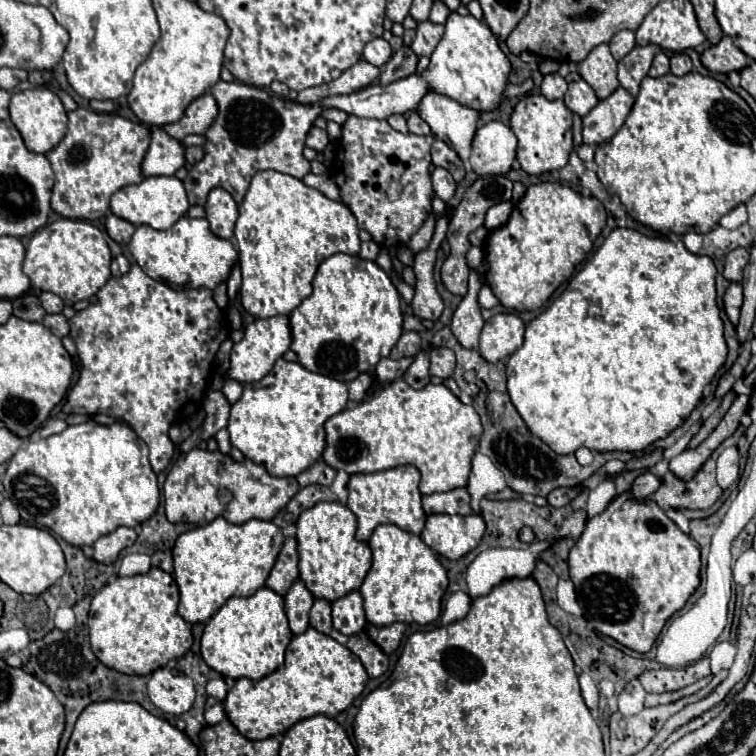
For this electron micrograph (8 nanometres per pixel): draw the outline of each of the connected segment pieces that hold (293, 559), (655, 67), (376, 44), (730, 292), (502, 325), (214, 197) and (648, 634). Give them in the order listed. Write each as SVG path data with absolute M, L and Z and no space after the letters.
M285 539L283 549L267 577L267 587L273 589L279 595L285 595L289 587L299 579L299 555L297 555L297 541L295 539Z
M661 51L661 53L657 53L655 59L653 59L653 65L651 65L649 75L651 75L651 77L663 77L665 73L669 73L669 55Z
M377 37L377 39L373 39L373 41L369 41L367 45L365 45L365 51L363 51L363 57L369 61L369 63L373 63L375 67L383 67L387 61L389 61L389 57L391 57L391 45L383 39L383 37Z
M731 283L731 287L725 291L723 303L725 303L725 313L727 313L729 321L733 325L737 325L739 311L741 311L741 305L743 305L743 289L741 289L739 283Z
M497 313L481 331L481 347L479 353L489 363L503 361L505 357L513 355L523 345L525 325L513 313Z
M221 187L211 189L205 203L205 211L207 211L207 221L211 225L211 231L217 237L233 239L233 227L239 213L237 213L235 199L225 189Z
M629 491L617 495L603 513L589 519L585 531L569 551L569 575L585 619L591 621L599 633L613 637L637 653L647 653L667 619L685 607L701 583L699 571L701 553L697 541L685 535L655 501L637 501Z

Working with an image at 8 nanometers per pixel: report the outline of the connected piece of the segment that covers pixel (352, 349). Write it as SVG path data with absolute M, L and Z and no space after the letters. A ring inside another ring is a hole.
M335 253L319 265L313 293L289 313L289 327L291 349L305 369L349 383L387 357L401 337L401 297L377 263Z

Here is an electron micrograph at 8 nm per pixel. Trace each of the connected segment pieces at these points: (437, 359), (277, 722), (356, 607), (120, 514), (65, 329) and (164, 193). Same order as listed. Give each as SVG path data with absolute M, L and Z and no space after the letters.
M435 347L429 353L431 359L431 369L429 373L439 377L439 379L449 379L455 369L455 353L447 347Z
M309 627L305 633L291 639L283 667L257 681L245 677L235 681L223 701L225 713L243 737L267 739L283 735L297 721L313 715L327 715L333 719L363 693L367 679L369 675L355 653L329 635Z
M351 591L345 597L331 603L333 607L333 627L343 635L359 633L367 621L363 611L363 599L359 591Z
M81 423L69 425L57 435L33 439L23 445L9 461L3 487L5 495L17 505L21 519L35 527L47 527L63 537L73 547L93 545L99 537L115 531L117 527L137 527L147 521L159 507L157 475L153 473L147 457L145 441L121 423L99 425Z
M47 315L43 325L57 337L69 335L69 323L67 323L67 319L63 315Z
M171 175L171 177L145 177L139 185L127 185L119 189L111 197L111 211L113 215L133 223L133 225L149 225L153 229L169 229L173 227L189 209L187 193L183 183Z

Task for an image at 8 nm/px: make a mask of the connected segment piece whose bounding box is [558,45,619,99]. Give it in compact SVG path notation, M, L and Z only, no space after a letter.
M597 45L587 59L577 65L570 61L562 63L558 72L562 77L572 72L579 73L595 89L599 99L607 99L619 87L617 61L609 53L609 45Z

